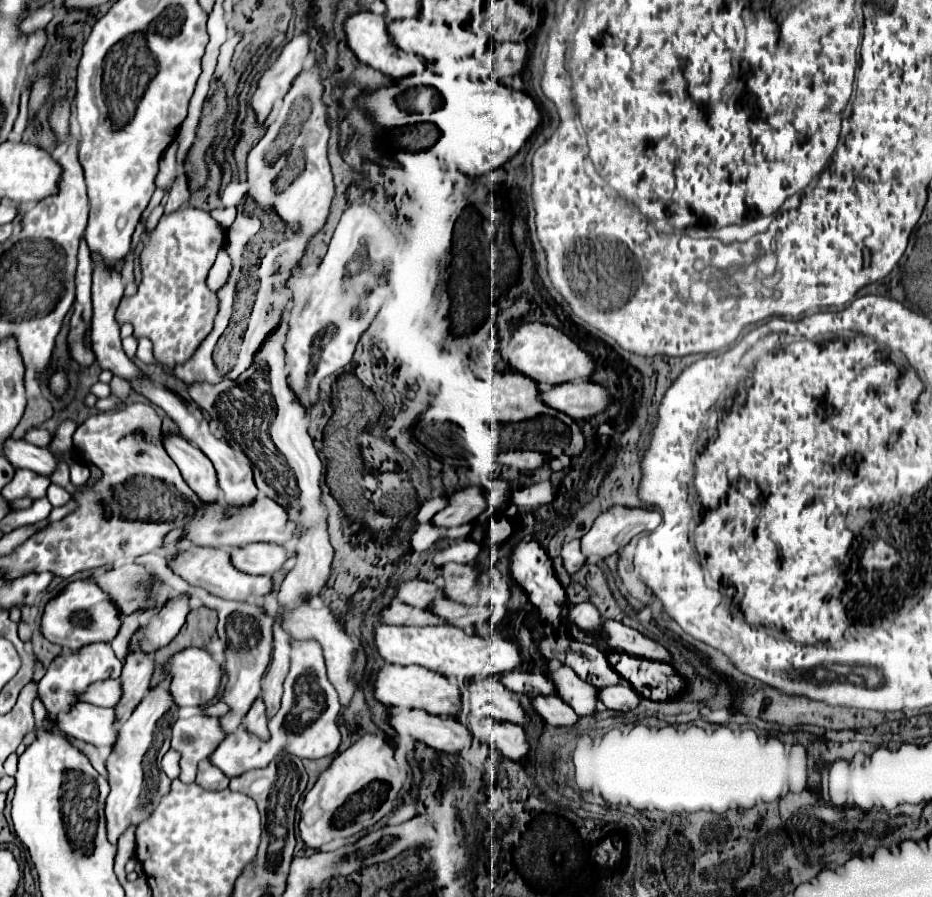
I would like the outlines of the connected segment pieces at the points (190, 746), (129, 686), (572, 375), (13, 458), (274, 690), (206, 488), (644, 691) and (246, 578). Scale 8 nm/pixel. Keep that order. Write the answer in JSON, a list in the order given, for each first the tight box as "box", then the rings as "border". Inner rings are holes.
[{"box":[171,713,223,783],"border":[[[197,713],[187,719],[177,719],[171,747],[181,754],[179,779],[184,783],[195,782],[199,761],[211,755],[221,741],[223,729],[219,729],[217,717]]]},{"box":[113,653,153,725],"border":[[[131,653],[123,663],[121,671],[121,699],[113,707],[115,721],[121,725],[141,703],[145,693],[149,691],[149,681],[153,675],[153,659],[145,653]]]},{"box":[499,323,595,385],"border":[[[521,323],[499,349],[501,357],[509,363],[511,369],[533,379],[537,385],[559,385],[569,379],[589,379],[595,369],[595,361],[585,353],[577,343],[573,343],[559,329],[545,323]],[[525,345],[525,347],[521,347]]]},{"box":[1,437,57,475],"border":[[[7,437],[1,447],[1,453],[13,469],[31,469],[35,473],[51,475],[57,467],[57,457],[49,449],[35,447],[23,439]]]},{"box":[261,623,291,719],"border":[[[277,623],[275,641],[273,641],[273,661],[267,669],[267,675],[263,679],[263,691],[261,691],[261,699],[267,707],[267,719],[271,719],[279,711],[283,681],[285,681],[287,669],[289,669],[289,657],[287,657],[289,643],[291,643],[291,637],[283,631],[281,623]]]},{"box":[161,435,219,503],"border":[[[161,435],[161,443],[167,455],[179,467],[187,485],[207,503],[217,501],[219,485],[213,463],[205,457],[205,453],[191,445],[183,435]]]},{"box":[605,651,687,701],"border":[[[605,651],[605,657],[617,675],[645,699],[667,701],[681,693],[687,685],[685,679],[681,679],[667,663],[631,657],[619,651]]]},{"box":[171,547,271,601],"border":[[[191,547],[191,549],[179,551],[173,557],[171,571],[175,575],[179,575],[181,579],[185,579],[187,583],[199,585],[199,587],[207,589],[209,593],[213,593],[221,599],[229,599],[229,601],[249,601],[253,597],[259,597],[259,595],[265,595],[271,591],[271,577],[253,577],[253,575],[237,571],[229,561],[227,551],[223,551],[223,549]]]}]

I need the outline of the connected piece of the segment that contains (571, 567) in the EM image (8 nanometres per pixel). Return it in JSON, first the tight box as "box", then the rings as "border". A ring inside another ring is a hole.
{"box":[561,541,585,573],"border":[[[569,541],[561,547],[561,559],[563,559],[563,567],[567,573],[575,573],[583,563],[585,563],[585,557],[579,549],[579,541]]]}

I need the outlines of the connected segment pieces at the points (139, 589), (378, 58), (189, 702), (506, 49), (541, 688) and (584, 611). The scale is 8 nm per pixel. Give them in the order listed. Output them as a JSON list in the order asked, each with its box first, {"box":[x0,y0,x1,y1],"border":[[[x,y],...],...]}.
[{"box":[95,565,149,615],"border":[[[123,565],[95,577],[95,583],[111,597],[121,615],[131,615],[145,607],[149,589],[147,573],[139,565]]]},{"box":[343,11,419,79],"border":[[[355,11],[353,15],[349,15],[345,19],[343,31],[345,31],[345,41],[347,41],[349,49],[355,53],[355,57],[363,65],[369,65],[375,71],[381,71],[389,79],[401,79],[401,77],[419,73],[417,61],[413,61],[409,53],[403,53],[403,49],[395,49],[395,45],[391,45],[391,39],[387,37],[387,25],[383,21],[383,15],[373,13],[373,11]]]},{"box":[165,647,223,707],"border":[[[197,647],[183,649],[175,655],[171,655],[165,663],[165,679],[169,679],[169,693],[173,697],[173,703],[177,707],[203,707],[207,705],[219,691],[219,681],[221,681],[223,669],[203,651]]]},{"box":[491,43,527,79],"border":[[[501,43],[495,47],[495,69],[491,73],[493,79],[503,79],[511,75],[519,75],[527,61],[527,45],[525,43]]]},{"box":[499,669,553,697],"border":[[[515,669],[513,673],[505,673],[499,679],[503,685],[507,685],[509,691],[517,693],[517,695],[527,695],[527,697],[535,697],[539,693],[543,695],[553,695],[553,683],[541,675],[541,673],[529,673],[529,671],[519,671]]]},{"box":[569,603,603,629],"border":[[[571,603],[569,621],[583,629],[599,629],[599,621],[603,621],[603,617],[591,603]]]}]

